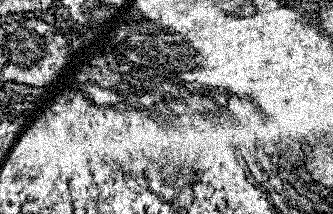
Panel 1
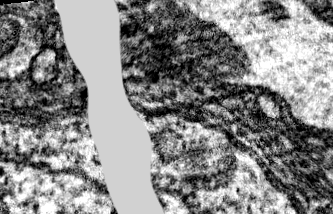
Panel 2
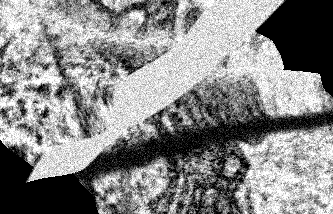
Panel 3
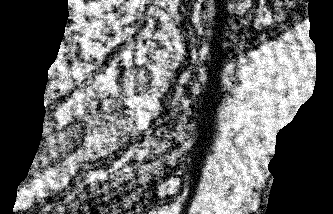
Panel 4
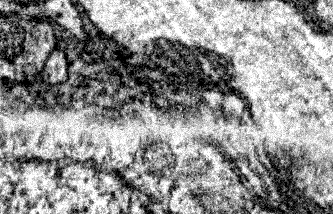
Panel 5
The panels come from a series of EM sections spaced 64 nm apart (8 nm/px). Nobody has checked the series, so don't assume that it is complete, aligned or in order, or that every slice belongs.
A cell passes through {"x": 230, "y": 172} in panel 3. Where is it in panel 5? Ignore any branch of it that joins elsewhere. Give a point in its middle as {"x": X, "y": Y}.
{"x": 235, "y": 106}

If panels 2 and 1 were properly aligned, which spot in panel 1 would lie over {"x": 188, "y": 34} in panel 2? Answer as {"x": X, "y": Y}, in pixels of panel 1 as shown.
{"x": 140, "y": 33}

